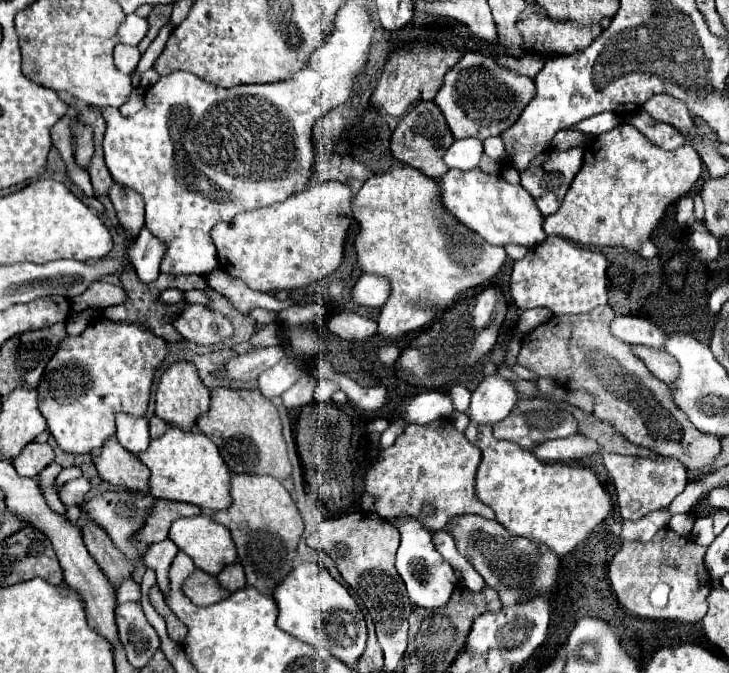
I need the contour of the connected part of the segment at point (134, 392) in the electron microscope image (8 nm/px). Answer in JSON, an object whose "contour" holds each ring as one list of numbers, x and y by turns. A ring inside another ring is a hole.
{"contour":[[99,318,91,322,79,336,65,336,59,342,59,348,49,360,39,382,39,410,45,416,47,428,61,446,61,450,71,454,91,454,95,450,101,450,101,446,111,436,115,436,117,412,143,416,149,406,153,378,167,354,167,342,137,322,111,322]]}

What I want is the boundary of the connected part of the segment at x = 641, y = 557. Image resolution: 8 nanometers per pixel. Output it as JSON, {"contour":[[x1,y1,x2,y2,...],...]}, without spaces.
{"contour":[[659,530,649,542,623,542,621,550,609,564,609,580,617,594,617,600,635,616,649,620,679,620,687,624,701,622,707,614,707,594,711,590,711,578,703,566,705,548,685,536,677,536,673,530]]}

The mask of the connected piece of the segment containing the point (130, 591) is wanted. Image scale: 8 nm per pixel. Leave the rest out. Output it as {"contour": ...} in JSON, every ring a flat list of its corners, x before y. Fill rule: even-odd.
{"contour":[[127,578,117,590,117,602,141,602,141,588,131,578]]}

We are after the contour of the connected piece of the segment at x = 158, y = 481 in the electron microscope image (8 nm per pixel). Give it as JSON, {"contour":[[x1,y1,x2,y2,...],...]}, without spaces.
{"contour":[[171,426,161,438,149,444,145,454,139,454,139,460,151,470,151,494,153,498,175,500,185,504,195,504,201,510,225,510,231,506,231,472,223,462,217,446,211,438,201,432,185,432,177,426]]}

